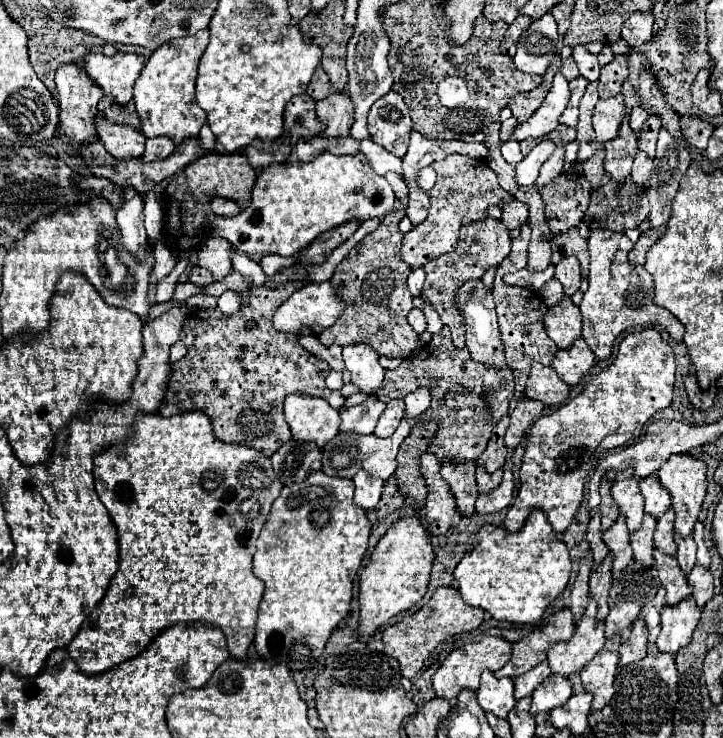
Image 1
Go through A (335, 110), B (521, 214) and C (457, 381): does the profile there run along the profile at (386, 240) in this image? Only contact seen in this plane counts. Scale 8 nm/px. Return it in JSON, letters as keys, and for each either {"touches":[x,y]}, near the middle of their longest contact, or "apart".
{"A":"apart","B":"apart","C":{"touches":[414,355]}}

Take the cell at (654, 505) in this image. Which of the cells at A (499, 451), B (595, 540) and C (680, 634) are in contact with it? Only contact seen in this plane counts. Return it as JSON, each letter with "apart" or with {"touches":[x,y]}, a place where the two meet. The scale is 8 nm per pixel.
{"A":"apart","B":"apart","C":"apart"}

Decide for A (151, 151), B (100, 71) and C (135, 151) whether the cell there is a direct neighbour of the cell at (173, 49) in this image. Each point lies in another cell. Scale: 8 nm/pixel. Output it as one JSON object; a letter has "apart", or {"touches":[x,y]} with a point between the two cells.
{"A":{"touches":[165,137]},"B":{"touches":[136,79]},"C":{"touches":[143,133]}}

